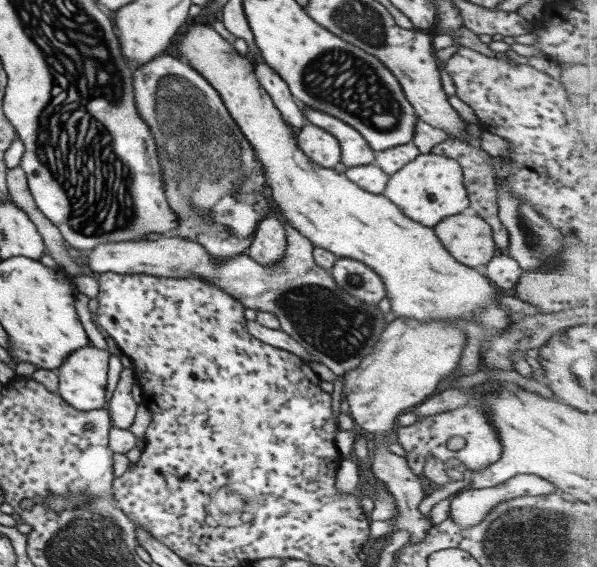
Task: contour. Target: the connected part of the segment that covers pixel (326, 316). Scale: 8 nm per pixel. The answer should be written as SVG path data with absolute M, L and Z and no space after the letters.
M280 216L285 226L287 245L284 256L272 267L263 267L247 255L236 255L225 261L215 261L213 256L201 245L174 235L159 236L141 241L124 241L99 244L88 254L87 268L93 275L98 276L102 272L118 272L118 274L152 274L152 276L164 276L166 278L186 278L195 274L204 280L217 284L218 289L229 293L230 297L238 300L245 309L257 312L268 312L280 321L281 331L288 334L298 344L304 346L314 361L326 365L336 376L342 376L345 372L353 370L374 349L376 341L390 322L390 317L382 314L378 304L370 306L366 302L360 302L354 296L348 296L332 277L331 271L318 266L313 257L313 244L310 239L302 236L295 228L292 228L287 220Z

